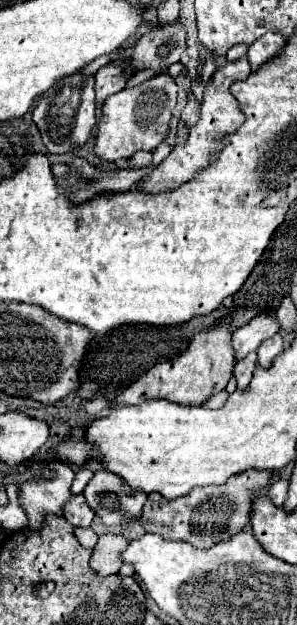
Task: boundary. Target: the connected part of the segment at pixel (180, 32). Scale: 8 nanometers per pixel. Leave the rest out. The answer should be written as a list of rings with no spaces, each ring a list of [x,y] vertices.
[[[176,18],[172,24],[148,30],[136,44],[132,62],[138,68],[168,68],[178,62],[186,50],[186,30],[182,20]]]

